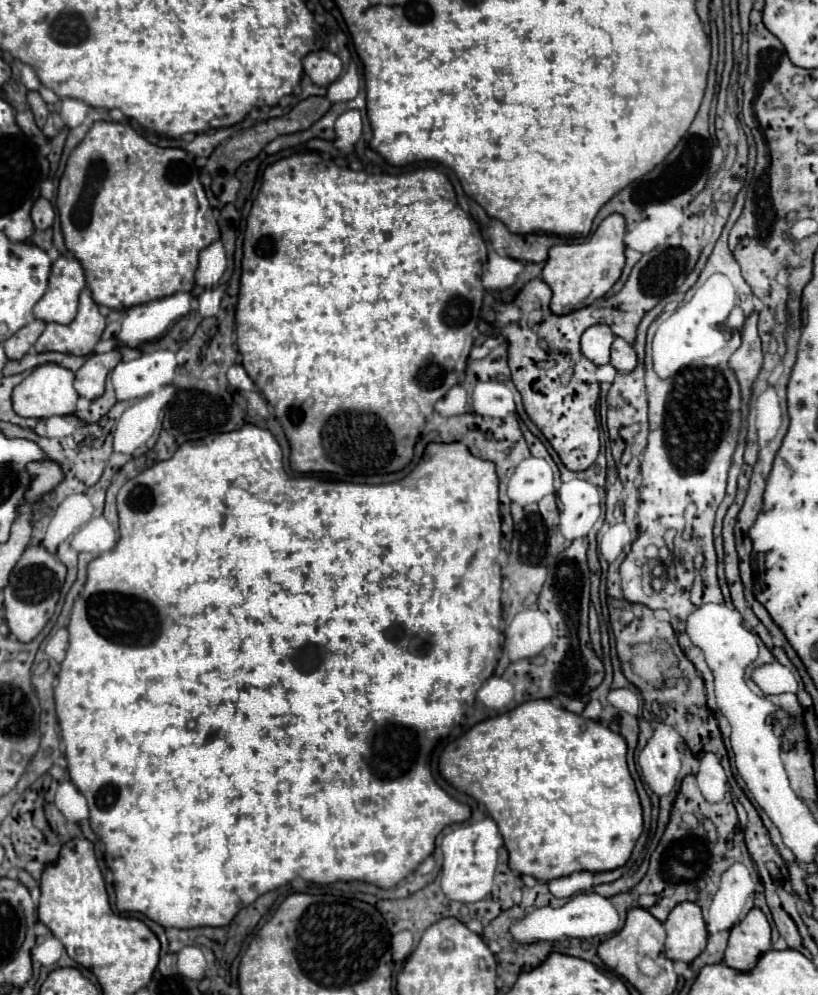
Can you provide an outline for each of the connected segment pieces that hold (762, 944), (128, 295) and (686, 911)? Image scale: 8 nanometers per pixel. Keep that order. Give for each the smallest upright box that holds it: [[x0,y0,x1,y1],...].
[[724,908,770,972],[56,122,220,310],[666,902,708,964]]

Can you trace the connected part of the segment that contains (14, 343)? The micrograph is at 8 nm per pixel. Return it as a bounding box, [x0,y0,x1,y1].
[2,320,46,360]

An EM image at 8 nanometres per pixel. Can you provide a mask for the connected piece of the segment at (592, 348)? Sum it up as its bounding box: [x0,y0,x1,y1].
[580,324,614,364]

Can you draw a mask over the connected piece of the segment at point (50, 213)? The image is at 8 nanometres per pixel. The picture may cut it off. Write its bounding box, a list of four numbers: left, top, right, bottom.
[32,198,54,230]

